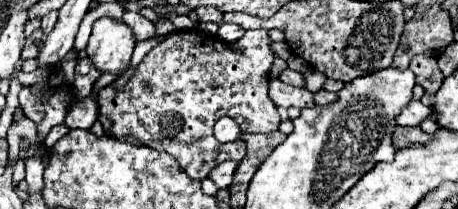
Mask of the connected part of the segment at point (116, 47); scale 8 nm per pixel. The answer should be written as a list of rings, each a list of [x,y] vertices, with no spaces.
[[[100,18],[92,26],[86,54],[102,74],[120,76],[130,64],[134,44],[134,34],[122,20]]]

